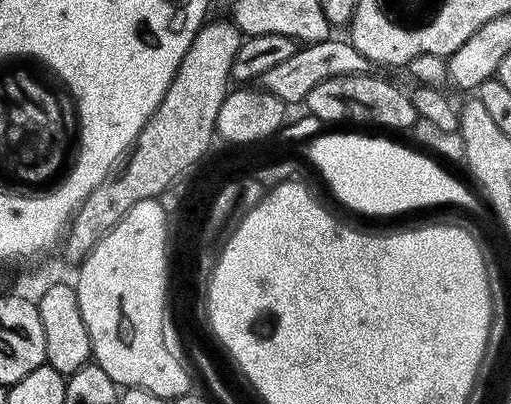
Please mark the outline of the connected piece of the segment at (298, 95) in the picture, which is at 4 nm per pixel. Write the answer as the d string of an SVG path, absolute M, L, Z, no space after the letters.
M325 38L297 49L290 58L266 71L260 77L260 82L265 91L276 95L286 105L293 106L301 105L316 85L330 77L369 75L373 68L373 62L360 54L349 41Z

